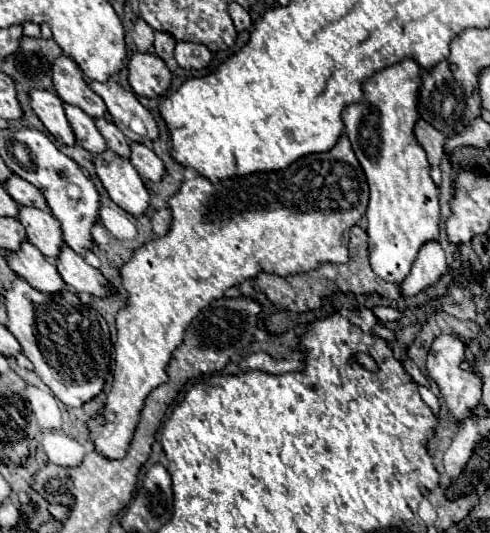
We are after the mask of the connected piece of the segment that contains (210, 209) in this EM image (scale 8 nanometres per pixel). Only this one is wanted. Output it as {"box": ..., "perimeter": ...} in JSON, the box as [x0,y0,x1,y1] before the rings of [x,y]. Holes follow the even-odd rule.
{"box":[87,134,367,460],"perimeter":[[[345,134],[329,152],[303,156],[285,170],[255,172],[221,182],[211,182],[203,176],[185,180],[181,190],[169,200],[173,214],[169,234],[143,244],[121,268],[123,284],[129,290],[129,302],[117,314],[117,340],[113,344],[115,370],[111,392],[107,394],[101,412],[87,420],[87,430],[95,434],[95,452],[109,460],[125,458],[147,394],[169,380],[165,370],[171,354],[183,342],[185,328],[203,308],[207,308],[215,298],[221,298],[231,286],[255,278],[259,272],[289,276],[309,272],[327,262],[345,264],[349,260],[349,230],[363,218],[367,202],[367,180]],[[107,414],[115,414],[115,422],[109,422]]]}

